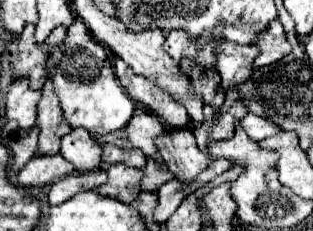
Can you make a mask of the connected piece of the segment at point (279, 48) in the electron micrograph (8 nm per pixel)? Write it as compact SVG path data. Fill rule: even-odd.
M279 20L271 22L271 26L259 36L259 40L255 42L255 46L261 50L259 58L255 60L255 68L275 64L283 56L291 54L291 44L287 42L285 30L283 30L283 26L281 26Z

